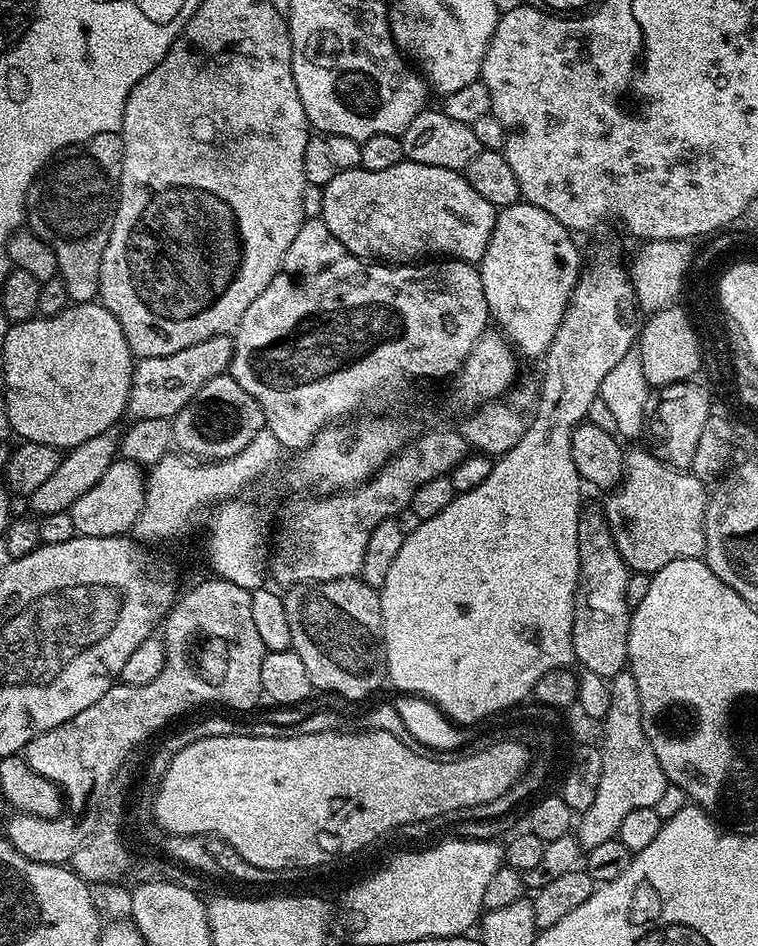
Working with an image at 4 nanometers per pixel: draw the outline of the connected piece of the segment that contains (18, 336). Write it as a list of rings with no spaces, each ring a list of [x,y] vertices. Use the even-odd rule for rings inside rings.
[[[99,302],[86,304],[69,303],[56,316],[40,316],[34,320],[21,320],[9,327],[6,338],[2,341],[4,348],[4,392],[2,399],[6,402],[6,414],[8,415],[8,427],[13,433],[20,435],[21,441],[44,443],[46,446],[57,450],[67,450],[74,446],[82,446],[90,438],[98,438],[98,434],[111,432],[117,427],[116,423],[128,411],[128,399],[130,398],[130,386],[132,385],[132,369],[134,357],[130,346],[126,342],[126,334],[122,334],[122,326],[118,326],[118,318],[110,314],[104,305]]]

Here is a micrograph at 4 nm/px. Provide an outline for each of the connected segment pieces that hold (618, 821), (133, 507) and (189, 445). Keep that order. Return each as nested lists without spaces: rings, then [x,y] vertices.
[[[625,670],[611,677],[608,689],[612,697],[610,710],[606,710],[602,717],[605,728],[602,782],[598,782],[598,795],[590,810],[583,812],[574,828],[574,835],[584,850],[617,839],[618,826],[622,826],[630,810],[656,808],[664,791],[670,788],[666,774],[662,766],[658,766],[658,758],[654,758],[654,750],[642,730],[642,701],[638,698],[638,682],[634,682],[632,671]]]
[[[117,458],[110,470],[102,474],[100,481],[94,482],[93,488],[86,490],[86,494],[74,502],[70,511],[76,534],[90,538],[110,538],[131,533],[144,509],[147,489],[145,469],[134,461]]]
[[[230,374],[210,378],[171,423],[175,447],[183,455],[195,456],[198,460],[228,460],[246,450],[266,426],[262,406]]]

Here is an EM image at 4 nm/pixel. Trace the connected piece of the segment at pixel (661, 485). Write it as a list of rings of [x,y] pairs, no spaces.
[[[647,447],[628,448],[624,453],[624,474],[619,484],[607,493],[608,501],[602,507],[602,516],[606,521],[610,534],[616,543],[618,554],[624,560],[625,566],[632,572],[654,573],[662,570],[662,566],[666,566],[675,560],[695,560],[704,555],[704,511],[708,508],[708,496],[706,495],[705,481],[699,480],[698,477],[692,475],[691,471],[671,468],[668,464],[661,462],[657,456],[653,456]]]

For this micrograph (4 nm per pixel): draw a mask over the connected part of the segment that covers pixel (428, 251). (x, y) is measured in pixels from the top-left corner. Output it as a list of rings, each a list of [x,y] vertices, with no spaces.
[[[405,160],[387,170],[351,168],[338,170],[328,184],[323,185],[321,217],[324,225],[350,250],[365,262],[387,262],[393,266],[423,261],[425,258],[451,258],[476,264],[490,246],[497,209],[460,173],[442,166],[426,166]]]

